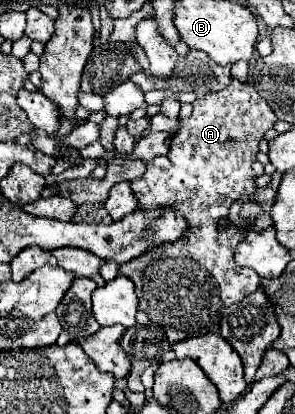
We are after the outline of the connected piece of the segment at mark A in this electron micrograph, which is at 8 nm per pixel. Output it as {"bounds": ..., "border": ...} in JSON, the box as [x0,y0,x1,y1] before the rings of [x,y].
{"bounds":[119,80,277,340],"border":[[[233,80],[225,90],[197,98],[193,114],[181,120],[179,132],[171,138],[169,154],[145,162],[145,174],[131,181],[141,210],[167,204],[193,226],[177,244],[161,244],[119,268],[119,274],[135,282],[139,310],[159,324],[167,338],[176,332],[177,340],[217,332],[223,310],[259,288],[257,272],[241,268],[233,260],[235,246],[245,238],[245,232],[233,224],[225,230],[217,230],[217,226],[219,218],[227,218],[233,200],[257,190],[251,166],[259,152],[259,140],[275,122],[277,116],[257,90],[249,82]]]}

